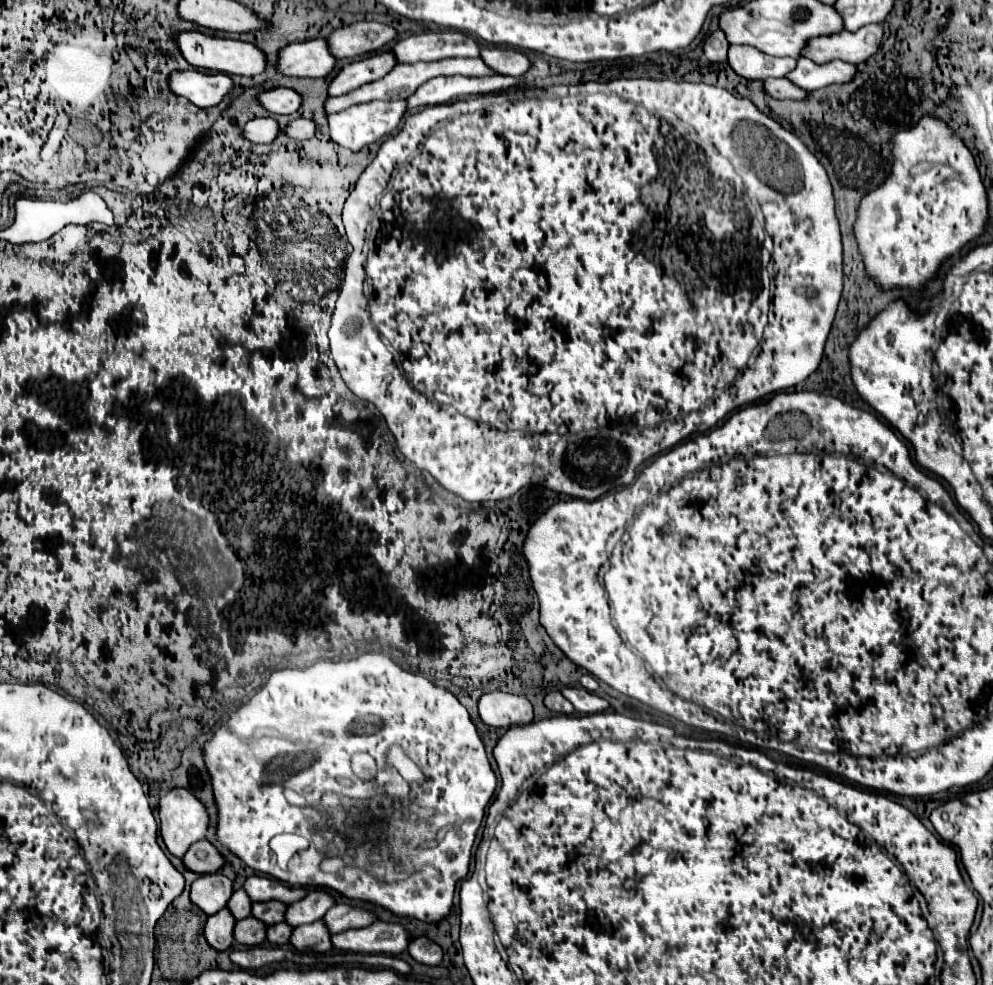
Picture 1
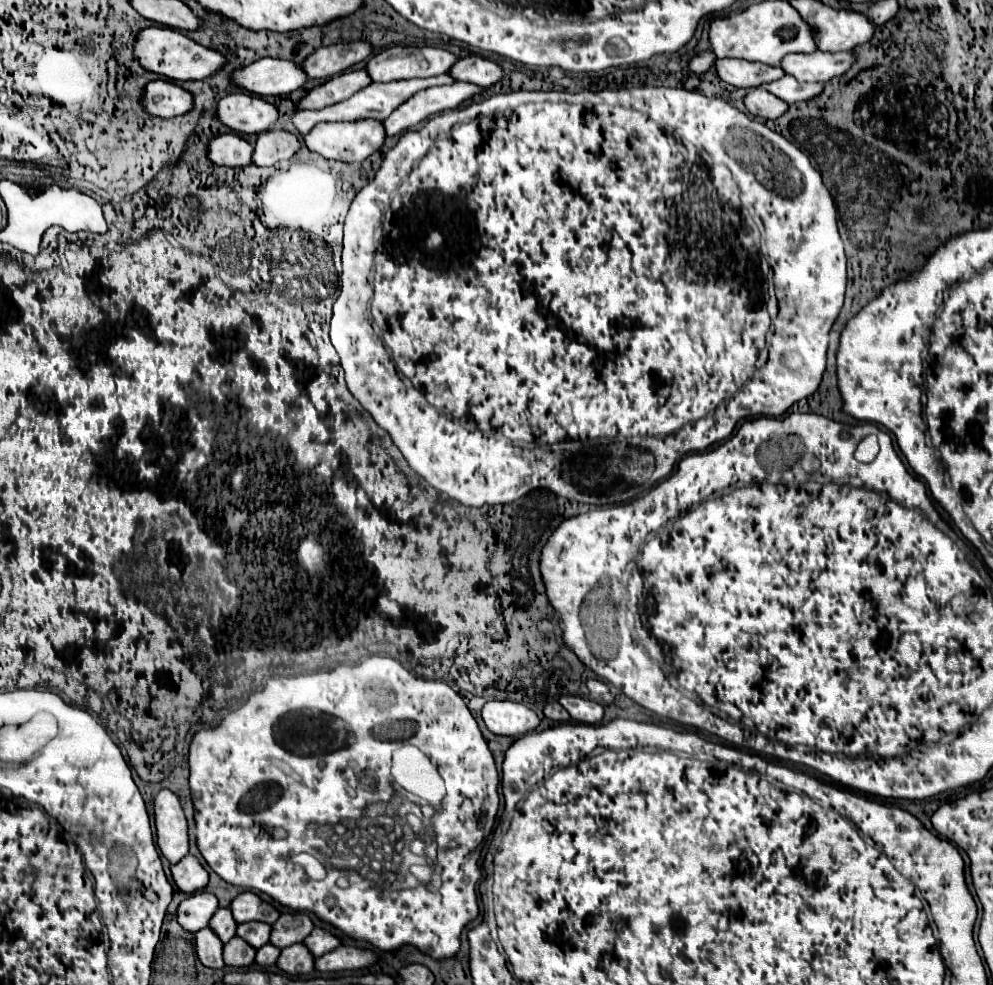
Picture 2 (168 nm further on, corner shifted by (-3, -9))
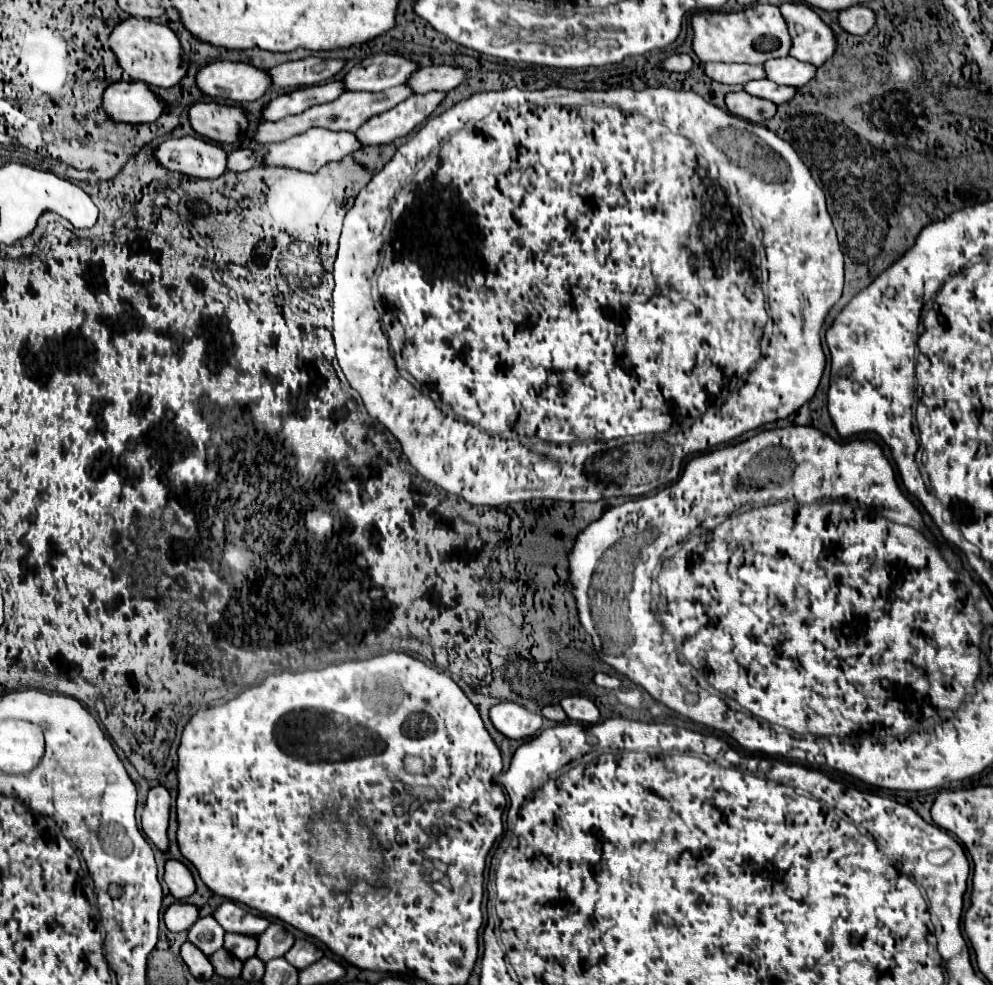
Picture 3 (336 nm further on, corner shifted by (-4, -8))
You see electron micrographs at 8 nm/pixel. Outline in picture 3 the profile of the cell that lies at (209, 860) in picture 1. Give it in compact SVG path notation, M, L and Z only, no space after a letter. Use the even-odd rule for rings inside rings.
M168 859L166 861L166 873L164 873L164 881L170 887L170 893L176 899L186 899L196 891L196 883L194 883L194 875L188 869L186 863L178 861L178 859Z

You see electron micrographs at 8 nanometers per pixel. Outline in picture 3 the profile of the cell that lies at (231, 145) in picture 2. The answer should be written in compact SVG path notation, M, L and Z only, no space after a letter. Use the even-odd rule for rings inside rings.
M200 137L168 139L154 155L166 169L202 179L216 179L228 171L228 153L222 145Z

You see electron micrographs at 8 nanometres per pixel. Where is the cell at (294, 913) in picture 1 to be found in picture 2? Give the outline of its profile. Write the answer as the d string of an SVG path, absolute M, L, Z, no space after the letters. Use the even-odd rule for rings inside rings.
M281 912L279 920L271 926L271 944L277 948L287 948L299 944L313 930L313 922L303 912Z

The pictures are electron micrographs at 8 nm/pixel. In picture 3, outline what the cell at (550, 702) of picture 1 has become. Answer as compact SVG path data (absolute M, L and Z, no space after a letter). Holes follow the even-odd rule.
M546 705L544 709L542 709L542 715L546 717L546 719L550 719L550 721L556 721L556 723L564 723L568 717L566 717L566 713L564 713L564 709L560 707L560 705Z

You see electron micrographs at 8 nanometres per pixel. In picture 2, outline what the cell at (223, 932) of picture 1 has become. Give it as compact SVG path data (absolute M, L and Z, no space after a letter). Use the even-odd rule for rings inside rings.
M203 928L199 932L195 932L195 950L197 950L197 958L203 966L207 968L223 968L223 944L221 940L209 930Z

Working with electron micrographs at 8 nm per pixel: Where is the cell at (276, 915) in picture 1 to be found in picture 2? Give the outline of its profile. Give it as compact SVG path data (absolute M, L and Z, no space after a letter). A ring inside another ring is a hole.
M245 922L237 926L235 932L239 938L243 938L249 946L253 946L255 950L259 950L261 946L265 946L269 942L269 934L271 934L271 926L265 922Z

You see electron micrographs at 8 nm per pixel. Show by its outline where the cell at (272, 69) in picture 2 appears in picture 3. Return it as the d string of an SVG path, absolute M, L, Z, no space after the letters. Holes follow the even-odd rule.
M216 61L198 73L196 83L204 95L244 103L260 99L272 87L272 77L250 63Z

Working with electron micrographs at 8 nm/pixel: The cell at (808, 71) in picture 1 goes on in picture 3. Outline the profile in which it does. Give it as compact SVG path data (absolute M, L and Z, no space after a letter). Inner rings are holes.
M760 79L760 81L750 81L744 91L756 95L756 97L762 97L762 99L770 99L774 101L776 105L782 105L786 101L790 101L794 95L796 95L796 87L792 85L778 85L774 81L768 81L768 79Z

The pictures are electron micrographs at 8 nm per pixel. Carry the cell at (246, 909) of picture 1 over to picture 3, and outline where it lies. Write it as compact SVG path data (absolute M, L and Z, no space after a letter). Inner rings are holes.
M208 915L200 917L196 925L188 931L188 941L200 947L206 955L212 955L216 949L224 945L224 935L226 931L220 927L220 923L212 915Z

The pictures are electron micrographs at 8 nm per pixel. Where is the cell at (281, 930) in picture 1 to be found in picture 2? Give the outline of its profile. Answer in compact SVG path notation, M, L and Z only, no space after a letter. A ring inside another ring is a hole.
M265 944L263 948L259 948L257 950L257 954L255 954L255 964L257 966L273 966L275 964L275 960L279 958L279 948L275 948L275 946L271 946L271 944Z

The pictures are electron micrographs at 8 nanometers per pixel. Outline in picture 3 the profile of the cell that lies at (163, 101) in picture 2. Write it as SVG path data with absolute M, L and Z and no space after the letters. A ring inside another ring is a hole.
M120 81L104 91L104 107L114 121L122 123L152 123L168 107L146 83Z

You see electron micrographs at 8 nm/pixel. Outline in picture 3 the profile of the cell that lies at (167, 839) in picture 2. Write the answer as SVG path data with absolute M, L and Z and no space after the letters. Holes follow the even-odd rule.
M156 785L148 793L148 801L142 813L142 829L146 837L164 853L168 853L168 819L170 819L170 793L166 787Z

